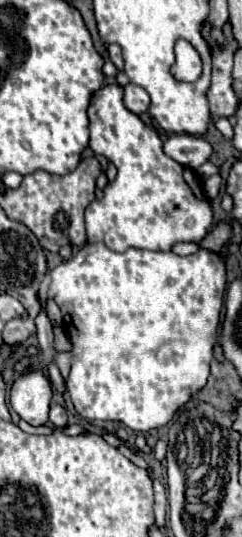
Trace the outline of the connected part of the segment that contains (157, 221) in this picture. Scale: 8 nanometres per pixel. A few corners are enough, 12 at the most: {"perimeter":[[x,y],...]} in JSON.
{"perimeter":[[89,101],[89,147],[117,167],[87,243],[169,251],[213,223],[189,167],[123,105]]}

